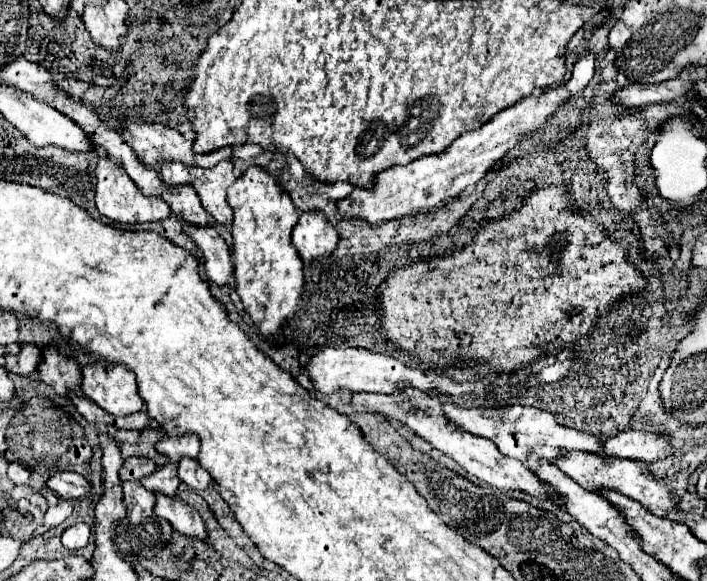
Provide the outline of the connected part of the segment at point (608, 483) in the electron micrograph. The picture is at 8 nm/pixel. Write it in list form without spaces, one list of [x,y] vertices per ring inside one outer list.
[[[568,453],[566,457],[560,457],[554,461],[558,469],[562,469],[568,477],[572,477],[578,485],[590,491],[600,491],[600,489],[614,489],[620,493],[626,493],[634,501],[640,501],[646,509],[650,509],[658,517],[676,517],[680,515],[678,503],[672,497],[668,485],[652,475],[652,471],[646,467],[646,463],[640,461],[624,461],[624,459],[608,459],[600,455],[590,455],[590,453]]]

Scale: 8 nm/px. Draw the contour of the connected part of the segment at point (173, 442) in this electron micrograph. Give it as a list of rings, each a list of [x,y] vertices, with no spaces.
[[[182,435],[182,437],[162,437],[156,443],[156,451],[170,457],[170,459],[180,459],[180,457],[190,457],[196,459],[200,451],[200,441],[194,435]]]

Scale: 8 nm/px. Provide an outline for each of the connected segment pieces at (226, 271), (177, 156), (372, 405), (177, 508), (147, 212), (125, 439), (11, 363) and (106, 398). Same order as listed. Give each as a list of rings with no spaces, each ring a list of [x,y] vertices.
[[[184,223],[184,231],[188,237],[194,239],[198,249],[204,253],[204,269],[212,283],[220,289],[234,285],[234,263],[230,255],[230,247],[226,241],[216,233],[214,227],[198,229],[194,225]]]
[[[130,121],[130,123],[126,123],[122,129],[128,131],[128,133],[134,137],[132,147],[136,149],[136,155],[138,155],[138,159],[140,159],[144,165],[156,165],[156,163],[160,163],[160,161],[182,161],[182,163],[186,163],[186,165],[196,165],[196,167],[202,167],[202,169],[210,169],[210,167],[214,167],[216,163],[232,157],[232,149],[230,149],[230,147],[222,147],[222,149],[216,149],[214,153],[206,153],[206,155],[194,153],[194,151],[192,151],[194,140],[184,139],[181,133],[161,123]]]
[[[406,389],[402,393],[392,393],[392,395],[380,395],[380,393],[356,393],[354,395],[354,409],[356,411],[368,411],[368,413],[382,413],[382,415],[400,415],[402,423],[406,423],[416,435],[420,435],[422,439],[430,441],[438,451],[442,451],[444,455],[450,455],[458,465],[462,465],[470,475],[478,477],[480,481],[498,487],[498,489],[518,489],[524,493],[530,493],[536,499],[544,499],[544,501],[552,501],[552,493],[544,483],[538,481],[538,477],[534,477],[534,473],[530,473],[530,469],[518,461],[518,459],[510,459],[506,455],[502,455],[498,451],[498,447],[478,435],[466,433],[462,429],[458,429],[452,421],[448,421],[442,413],[442,405],[438,399],[432,399],[426,393],[414,391],[414,389]]]
[[[158,493],[154,513],[158,517],[166,519],[178,533],[184,533],[184,535],[200,539],[200,541],[208,541],[208,533],[204,529],[202,517],[186,501],[178,501],[178,497],[166,497],[166,495]]]
[[[102,155],[98,159],[96,179],[98,179],[96,207],[104,217],[108,217],[112,221],[130,223],[130,225],[134,225],[134,223],[154,223],[154,221],[166,219],[172,213],[170,205],[166,205],[166,201],[162,197],[146,197],[146,195],[142,195],[142,191],[134,185],[134,181],[126,175],[126,171],[116,161],[112,161],[108,155]]]
[[[118,429],[112,433],[112,439],[120,443],[138,443],[138,437],[140,437],[140,431],[136,429]]]
[[[22,343],[18,355],[8,353],[4,357],[4,367],[10,373],[26,377],[26,375],[30,375],[30,373],[34,373],[38,369],[40,361],[42,361],[42,351],[34,343]]]
[[[96,361],[82,367],[82,393],[104,411],[126,417],[142,411],[144,401],[138,395],[136,375],[126,365]]]

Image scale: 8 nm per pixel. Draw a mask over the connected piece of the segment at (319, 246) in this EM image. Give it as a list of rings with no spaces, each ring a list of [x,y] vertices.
[[[318,209],[304,211],[298,225],[292,231],[292,243],[296,245],[302,261],[326,259],[338,245],[338,231]]]

